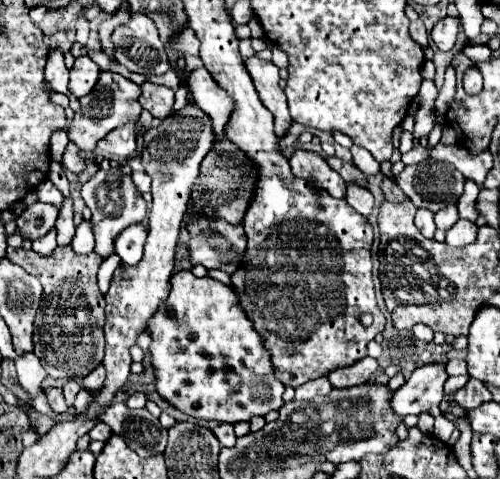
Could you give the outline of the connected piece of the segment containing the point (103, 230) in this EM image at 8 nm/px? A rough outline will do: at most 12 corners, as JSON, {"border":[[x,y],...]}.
{"border":[[93,175],[81,189],[93,211],[95,253],[143,221],[147,203],[131,175]]}

